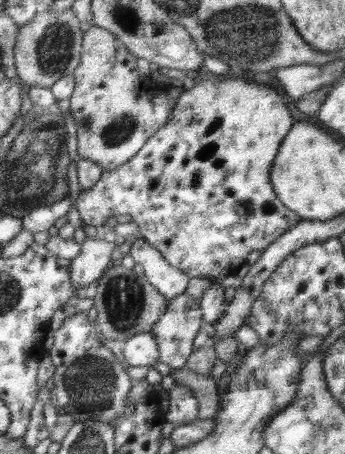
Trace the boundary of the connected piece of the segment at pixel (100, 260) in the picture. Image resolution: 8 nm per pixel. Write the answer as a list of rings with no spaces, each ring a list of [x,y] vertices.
[[[86,237],[81,244],[80,253],[72,261],[72,282],[75,289],[80,291],[88,287],[112,265],[112,251],[118,247],[118,242],[106,242],[101,238]]]

